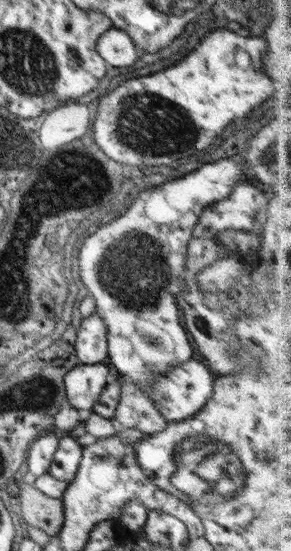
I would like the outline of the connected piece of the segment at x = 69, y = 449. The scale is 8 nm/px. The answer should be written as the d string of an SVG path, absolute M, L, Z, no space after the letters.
M66 434L59 440L59 446L54 454L48 473L60 481L72 483L82 457L83 448L77 440Z

